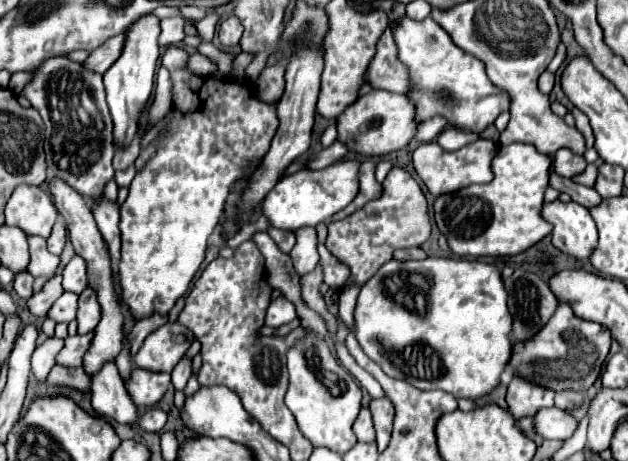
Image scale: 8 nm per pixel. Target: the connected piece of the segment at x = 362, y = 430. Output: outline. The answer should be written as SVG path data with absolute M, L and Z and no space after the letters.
M368 408L360 410L352 430L354 430L358 442L366 442L368 444L368 440L374 440L376 434L374 434L374 426L372 426L372 418L370 418L370 410Z

